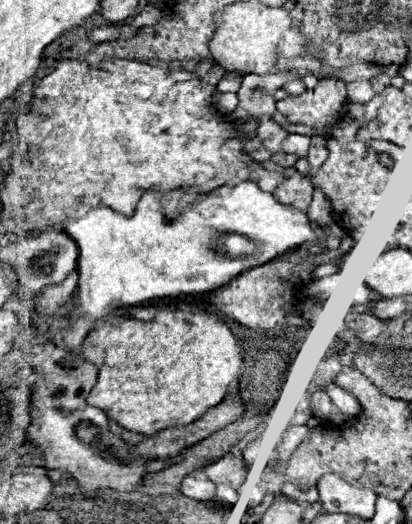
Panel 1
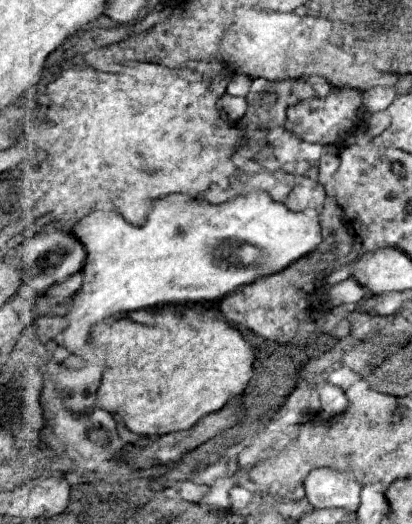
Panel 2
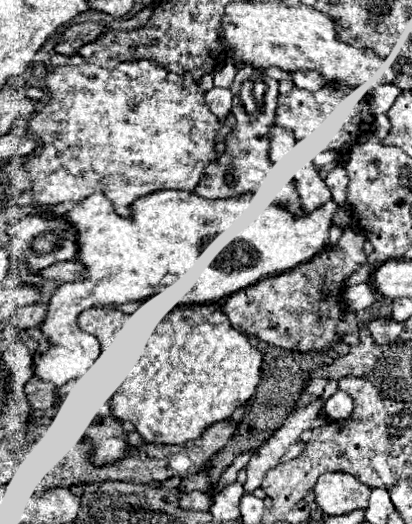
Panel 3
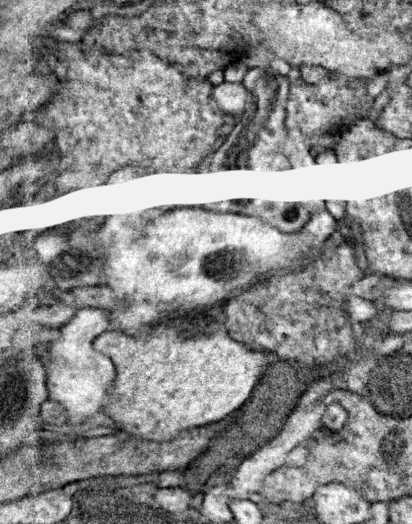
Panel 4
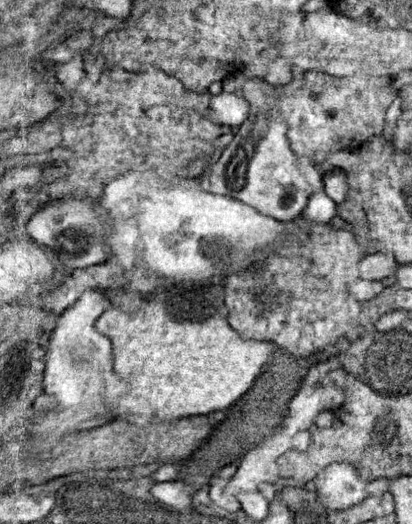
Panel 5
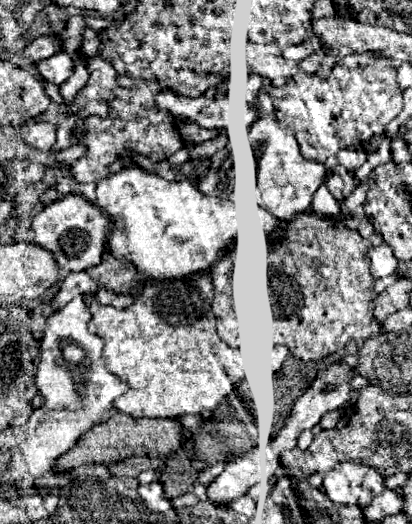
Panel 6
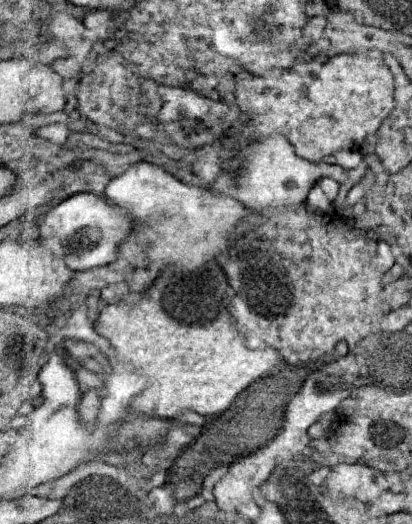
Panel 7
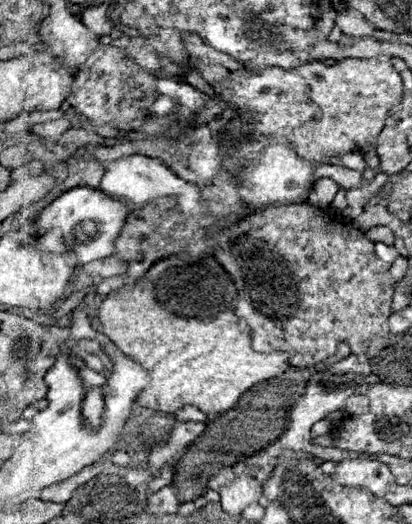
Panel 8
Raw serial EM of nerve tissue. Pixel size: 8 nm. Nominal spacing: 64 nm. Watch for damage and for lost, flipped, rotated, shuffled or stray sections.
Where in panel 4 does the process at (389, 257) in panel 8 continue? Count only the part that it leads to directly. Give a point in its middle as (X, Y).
(368, 288)

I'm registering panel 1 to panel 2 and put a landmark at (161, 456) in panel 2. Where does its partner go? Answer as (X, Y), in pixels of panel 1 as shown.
(157, 452)

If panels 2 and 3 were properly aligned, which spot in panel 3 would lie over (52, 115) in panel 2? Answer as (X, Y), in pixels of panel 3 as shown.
(42, 108)

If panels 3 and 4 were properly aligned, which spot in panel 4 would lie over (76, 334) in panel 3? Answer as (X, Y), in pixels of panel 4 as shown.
(92, 358)

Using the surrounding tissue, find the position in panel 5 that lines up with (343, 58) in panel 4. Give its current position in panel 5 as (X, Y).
(352, 65)

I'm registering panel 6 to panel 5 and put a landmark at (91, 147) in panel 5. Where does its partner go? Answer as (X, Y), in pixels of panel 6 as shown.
(83, 150)

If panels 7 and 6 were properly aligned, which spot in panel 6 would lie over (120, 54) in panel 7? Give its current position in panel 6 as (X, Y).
(108, 54)

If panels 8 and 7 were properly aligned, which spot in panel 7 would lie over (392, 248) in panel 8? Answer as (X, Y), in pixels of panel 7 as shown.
(395, 247)

